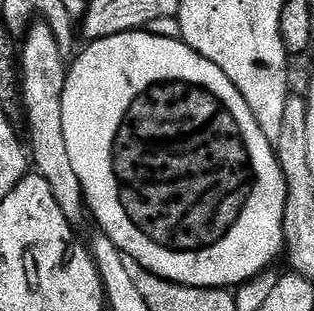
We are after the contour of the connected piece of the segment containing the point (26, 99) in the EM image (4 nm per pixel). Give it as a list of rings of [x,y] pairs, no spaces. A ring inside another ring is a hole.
[[[43,21],[33,22],[30,28],[22,39],[22,46],[18,51],[18,62],[20,65],[20,82],[22,84],[20,89],[20,98],[22,100],[22,112],[28,118],[28,139],[26,135],[26,143],[30,148],[30,163],[34,168],[35,174],[41,175],[46,181],[46,185],[50,185],[50,193],[54,193],[54,201],[58,201],[58,209],[62,209],[62,217],[66,217],[66,221],[74,229],[79,228],[79,223],[83,221],[84,215],[86,219],[86,204],[84,201],[84,190],[78,181],[78,175],[74,173],[74,165],[70,165],[70,153],[66,153],[66,133],[62,133],[62,93],[66,89],[66,81],[68,80],[68,67],[66,66],[66,58],[59,51],[58,41],[55,39],[54,33],[48,23]]]

